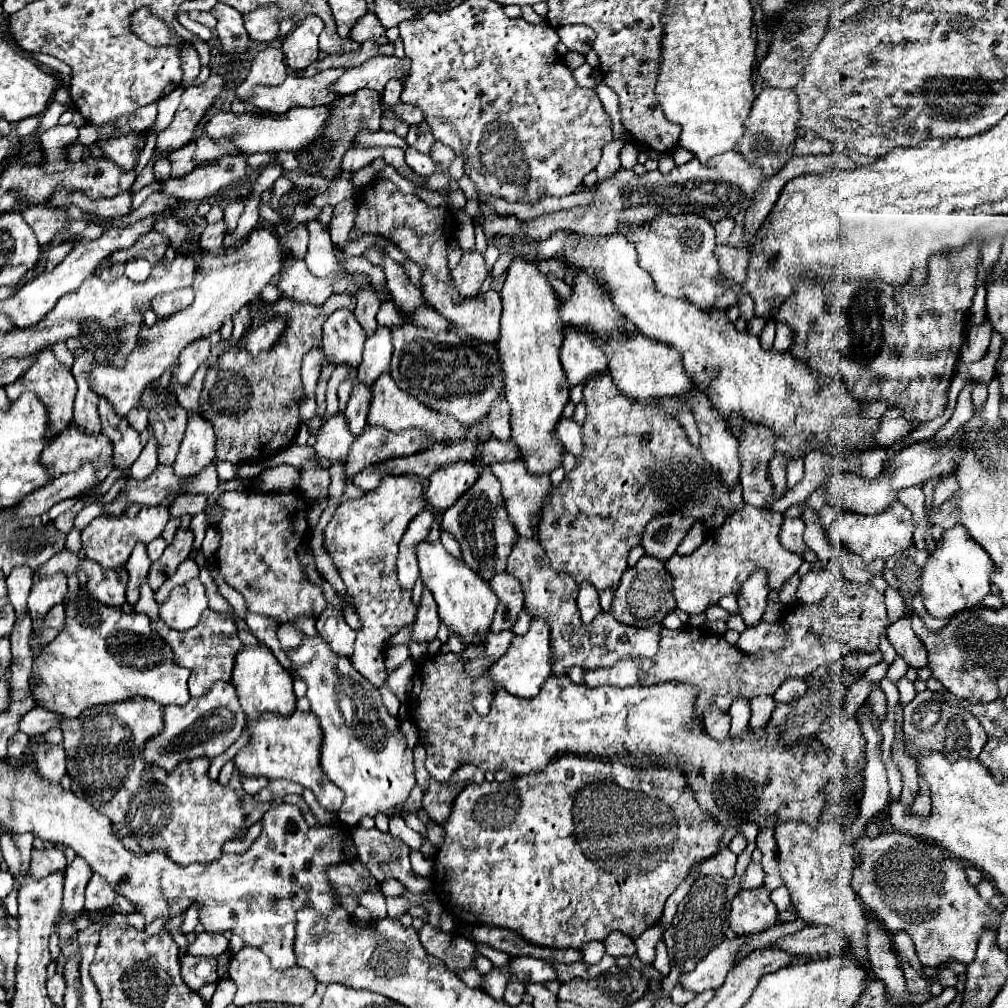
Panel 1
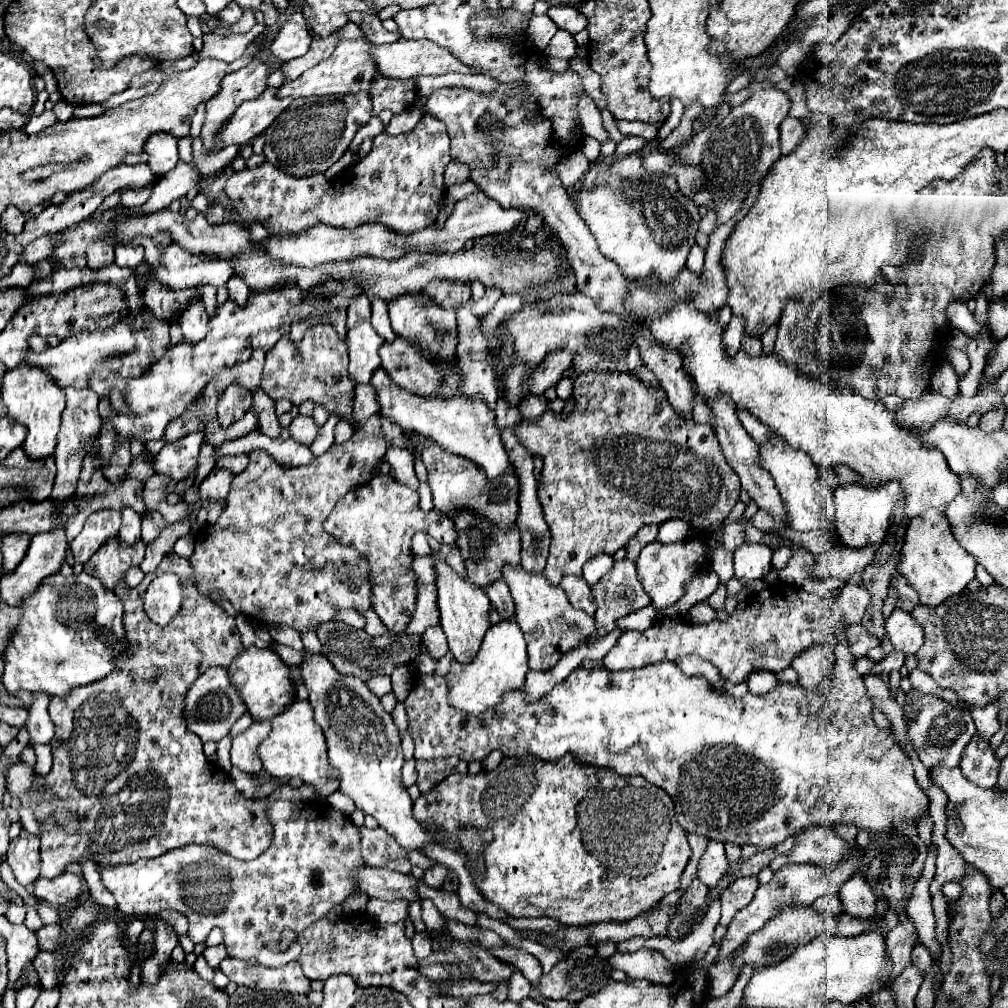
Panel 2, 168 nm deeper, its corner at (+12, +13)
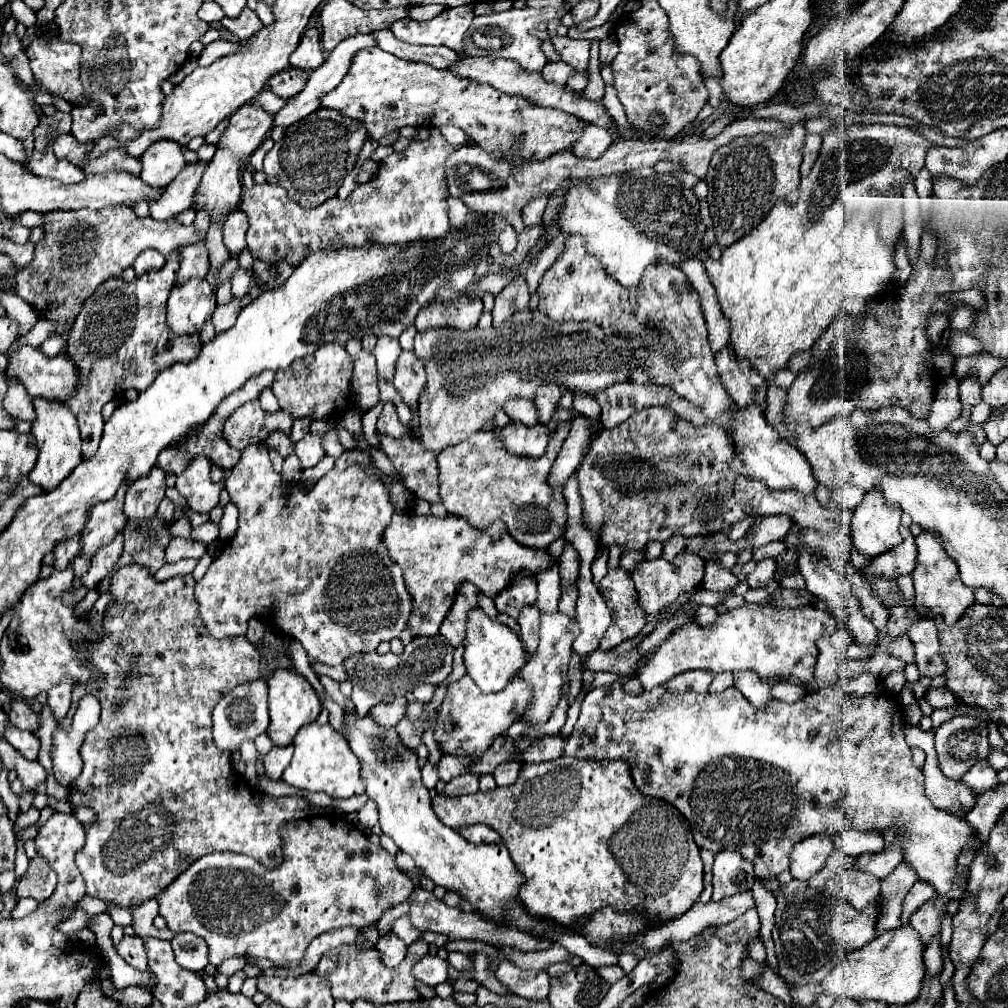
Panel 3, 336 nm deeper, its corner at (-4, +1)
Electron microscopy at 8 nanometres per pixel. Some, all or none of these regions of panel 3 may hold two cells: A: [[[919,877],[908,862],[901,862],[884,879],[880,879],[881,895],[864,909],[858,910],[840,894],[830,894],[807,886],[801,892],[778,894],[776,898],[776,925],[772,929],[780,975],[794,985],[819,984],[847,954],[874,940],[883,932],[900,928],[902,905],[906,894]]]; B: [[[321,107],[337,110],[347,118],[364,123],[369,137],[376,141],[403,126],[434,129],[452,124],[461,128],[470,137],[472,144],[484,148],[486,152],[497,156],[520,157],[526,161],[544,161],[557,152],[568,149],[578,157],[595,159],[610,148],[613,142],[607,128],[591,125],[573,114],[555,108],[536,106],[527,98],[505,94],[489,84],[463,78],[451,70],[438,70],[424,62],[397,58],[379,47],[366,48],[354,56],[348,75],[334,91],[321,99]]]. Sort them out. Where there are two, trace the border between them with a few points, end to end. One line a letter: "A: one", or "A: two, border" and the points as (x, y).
A: two, border (881, 895), (881, 911), (875, 922), (877, 934)
B: two, border (590, 124), (583, 130), (581, 136), (571, 148)

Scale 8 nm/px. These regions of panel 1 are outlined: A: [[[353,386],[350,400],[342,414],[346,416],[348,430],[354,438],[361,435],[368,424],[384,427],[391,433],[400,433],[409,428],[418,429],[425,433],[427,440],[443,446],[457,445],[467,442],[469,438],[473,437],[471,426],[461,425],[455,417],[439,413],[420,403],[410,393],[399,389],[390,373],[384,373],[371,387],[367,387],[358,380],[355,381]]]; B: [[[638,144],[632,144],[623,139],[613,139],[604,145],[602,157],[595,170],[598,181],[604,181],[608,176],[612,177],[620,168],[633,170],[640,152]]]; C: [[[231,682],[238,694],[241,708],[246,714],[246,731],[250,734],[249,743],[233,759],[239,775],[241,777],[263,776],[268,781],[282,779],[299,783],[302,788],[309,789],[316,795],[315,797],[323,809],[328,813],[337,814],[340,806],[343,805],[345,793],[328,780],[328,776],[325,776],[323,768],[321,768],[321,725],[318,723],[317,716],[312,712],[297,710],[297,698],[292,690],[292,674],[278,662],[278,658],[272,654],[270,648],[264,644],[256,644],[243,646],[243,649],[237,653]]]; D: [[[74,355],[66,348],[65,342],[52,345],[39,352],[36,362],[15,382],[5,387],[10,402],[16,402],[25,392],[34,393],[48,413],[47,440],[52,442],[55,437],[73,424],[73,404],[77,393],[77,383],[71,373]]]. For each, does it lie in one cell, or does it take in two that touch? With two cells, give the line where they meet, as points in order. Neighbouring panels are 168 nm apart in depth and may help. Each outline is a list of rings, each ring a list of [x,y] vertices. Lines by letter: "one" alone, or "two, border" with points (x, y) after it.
A: two, border (371, 387), (371, 399), (367, 413), (368, 423)
B: two, border (629, 142), (618, 153), (621, 167)
C: two, border (296, 710), (287, 716), (265, 712), (254, 719), (247, 719)
D: two, border (50, 347), (53, 354), (71, 369)

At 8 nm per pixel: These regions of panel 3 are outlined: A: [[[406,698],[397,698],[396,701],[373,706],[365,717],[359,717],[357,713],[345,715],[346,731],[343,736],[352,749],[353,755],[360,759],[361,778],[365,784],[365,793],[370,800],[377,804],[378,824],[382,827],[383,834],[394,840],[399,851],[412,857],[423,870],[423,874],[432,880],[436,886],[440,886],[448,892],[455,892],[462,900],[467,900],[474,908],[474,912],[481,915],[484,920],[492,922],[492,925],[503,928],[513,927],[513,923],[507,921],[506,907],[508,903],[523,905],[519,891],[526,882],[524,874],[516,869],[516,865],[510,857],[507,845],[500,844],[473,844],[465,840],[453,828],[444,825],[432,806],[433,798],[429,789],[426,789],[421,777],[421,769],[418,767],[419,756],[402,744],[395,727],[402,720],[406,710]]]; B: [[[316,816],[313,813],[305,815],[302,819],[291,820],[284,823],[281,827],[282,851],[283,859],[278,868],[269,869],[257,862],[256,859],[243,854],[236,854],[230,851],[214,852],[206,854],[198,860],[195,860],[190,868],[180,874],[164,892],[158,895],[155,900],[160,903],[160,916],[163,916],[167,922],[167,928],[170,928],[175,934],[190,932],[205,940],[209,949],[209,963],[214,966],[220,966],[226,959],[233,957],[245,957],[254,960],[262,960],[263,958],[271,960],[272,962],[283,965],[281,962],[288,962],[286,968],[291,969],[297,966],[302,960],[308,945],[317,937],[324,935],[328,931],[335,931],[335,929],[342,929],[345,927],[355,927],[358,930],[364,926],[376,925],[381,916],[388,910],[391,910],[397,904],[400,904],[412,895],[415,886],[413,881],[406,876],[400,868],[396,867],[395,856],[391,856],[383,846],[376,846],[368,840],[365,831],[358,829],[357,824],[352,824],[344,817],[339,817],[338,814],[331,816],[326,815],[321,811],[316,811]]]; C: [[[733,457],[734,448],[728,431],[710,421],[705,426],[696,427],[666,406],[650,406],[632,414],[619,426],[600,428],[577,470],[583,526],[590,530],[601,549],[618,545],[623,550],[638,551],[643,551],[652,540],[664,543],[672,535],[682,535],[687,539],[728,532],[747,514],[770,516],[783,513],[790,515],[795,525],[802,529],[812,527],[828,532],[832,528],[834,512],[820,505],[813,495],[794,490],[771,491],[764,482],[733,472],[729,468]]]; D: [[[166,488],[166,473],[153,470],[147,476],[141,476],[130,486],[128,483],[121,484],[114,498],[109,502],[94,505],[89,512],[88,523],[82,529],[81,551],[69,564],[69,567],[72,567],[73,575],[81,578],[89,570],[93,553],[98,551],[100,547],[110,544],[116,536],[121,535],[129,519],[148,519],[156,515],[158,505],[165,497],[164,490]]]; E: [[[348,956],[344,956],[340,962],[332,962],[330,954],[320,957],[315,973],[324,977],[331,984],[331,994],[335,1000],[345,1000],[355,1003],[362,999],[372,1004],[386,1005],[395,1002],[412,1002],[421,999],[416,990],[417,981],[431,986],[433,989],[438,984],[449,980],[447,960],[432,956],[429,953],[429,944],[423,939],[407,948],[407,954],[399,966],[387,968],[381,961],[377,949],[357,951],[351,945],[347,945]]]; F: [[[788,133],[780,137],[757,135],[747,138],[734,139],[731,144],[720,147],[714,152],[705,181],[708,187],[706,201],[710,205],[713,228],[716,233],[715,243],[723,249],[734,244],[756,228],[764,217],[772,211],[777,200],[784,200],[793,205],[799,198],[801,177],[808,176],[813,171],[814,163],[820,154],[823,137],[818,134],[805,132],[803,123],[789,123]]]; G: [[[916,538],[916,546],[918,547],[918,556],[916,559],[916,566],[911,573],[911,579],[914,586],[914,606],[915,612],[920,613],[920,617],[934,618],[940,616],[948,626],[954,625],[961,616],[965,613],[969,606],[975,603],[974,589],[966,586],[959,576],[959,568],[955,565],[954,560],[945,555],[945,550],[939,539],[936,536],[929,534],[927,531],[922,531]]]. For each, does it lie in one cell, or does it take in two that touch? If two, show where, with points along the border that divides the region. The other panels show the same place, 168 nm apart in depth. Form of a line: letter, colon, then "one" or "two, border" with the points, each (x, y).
A: two, border (366, 716), (385, 729), (394, 727)
B: one
C: one
D: two, border (130, 486), (125, 491), (123, 504), (123, 511), (129, 518)
E: two, border (428, 953), (411, 970), (411, 973), (417, 980)
F: two, border (806, 132), (802, 148), (802, 161), (799, 168), (801, 176)
G: one

